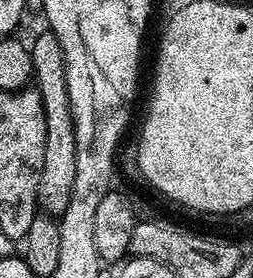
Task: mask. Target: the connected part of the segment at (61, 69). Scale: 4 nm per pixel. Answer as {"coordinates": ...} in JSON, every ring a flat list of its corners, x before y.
{"coordinates":[[43,29,35,40,30,40,29,46,35,70,33,83,45,109,45,161,41,161,37,207,40,212,58,217,65,213,65,205,69,205,69,193,73,193,73,177,77,173,77,133,67,88,65,53,61,41,57,41,50,29]]}

